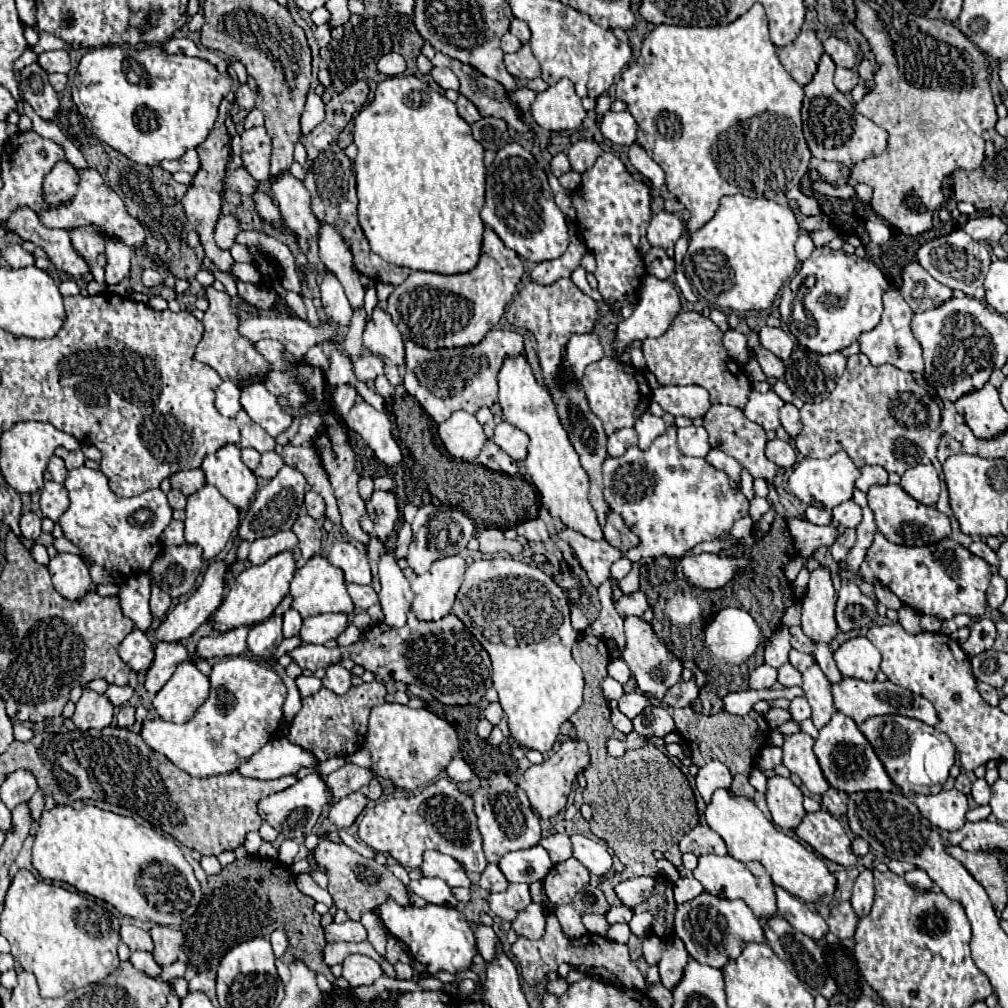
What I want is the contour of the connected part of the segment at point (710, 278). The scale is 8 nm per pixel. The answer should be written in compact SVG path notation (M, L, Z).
M728 195L720 201L720 207L716 215L692 235L690 247L688 247L688 273L690 263L694 267L692 275L698 275L702 289L700 295L708 301L714 303L722 309L732 309L732 311L750 311L750 309L768 309L778 295L780 287L790 281L796 273L796 251L794 243L800 235L798 219L788 205L780 205L770 199L752 199L744 195Z

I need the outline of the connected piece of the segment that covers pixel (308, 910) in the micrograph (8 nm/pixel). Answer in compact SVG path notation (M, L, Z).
M246 855L244 859L236 859L234 863L222 867L218 875L208 877L210 891L202 897L200 907L190 919L190 927L186 931L184 953L188 955L190 965L198 967L200 971L206 967L216 969L220 957L238 943L252 937L268 937L274 929L284 929L290 937L284 961L298 959L306 963L312 971L326 975L334 983L336 977L330 973L328 965L322 959L326 941L324 929L320 925L320 915L314 911L316 901L296 887L296 879L290 871L288 881L276 871L288 869L272 859L256 859L252 855Z

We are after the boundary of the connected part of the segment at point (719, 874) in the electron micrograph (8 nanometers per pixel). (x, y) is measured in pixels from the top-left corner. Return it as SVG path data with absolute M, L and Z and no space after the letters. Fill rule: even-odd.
M700 855L698 857L698 867L692 871L692 875L702 883L702 887L718 897L726 899L742 899L756 917L768 919L776 915L776 897L774 897L774 885L772 879L768 877L768 871L758 863L758 861L738 861L732 855Z

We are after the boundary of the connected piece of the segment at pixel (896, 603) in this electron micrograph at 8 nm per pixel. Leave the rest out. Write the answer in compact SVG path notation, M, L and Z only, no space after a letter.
M874 581L874 593L876 593L876 597L878 597L878 601L880 603L884 603L888 609L898 609L902 603L900 603L900 599L888 589L888 587L884 587L880 581Z

